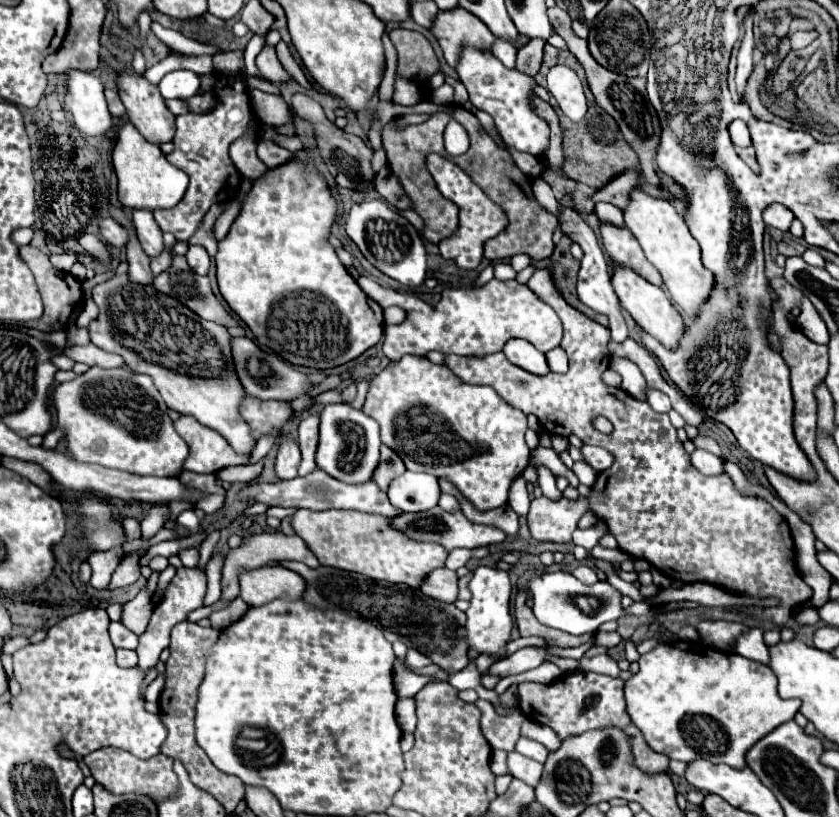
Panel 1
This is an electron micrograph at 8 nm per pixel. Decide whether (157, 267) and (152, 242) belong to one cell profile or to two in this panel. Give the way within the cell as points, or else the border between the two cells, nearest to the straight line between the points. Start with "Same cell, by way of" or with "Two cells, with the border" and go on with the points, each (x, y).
Two cells, with the border (151, 258), (159, 257), (165, 251), (165, 249)

